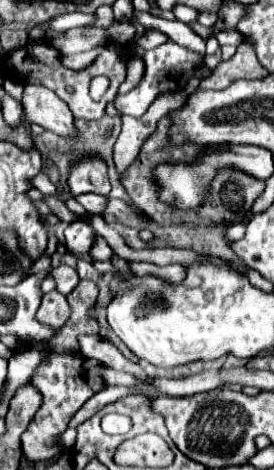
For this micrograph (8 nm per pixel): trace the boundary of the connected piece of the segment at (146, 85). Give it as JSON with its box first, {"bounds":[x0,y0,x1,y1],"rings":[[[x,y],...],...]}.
{"bounds":[115,39,211,117],"rings":[[[171,39],[165,41],[163,45],[151,49],[151,51],[145,51],[143,61],[145,61],[145,75],[143,75],[139,87],[135,87],[133,91],[129,91],[125,95],[117,95],[117,99],[115,99],[117,109],[121,113],[131,115],[131,117],[143,117],[145,111],[149,109],[149,105],[153,103],[153,99],[157,99],[159,95],[165,95],[165,93],[182,90],[189,83],[191,77],[205,79],[205,77],[211,75],[211,69],[205,65],[201,53],[195,53],[195,51],[191,51],[187,47],[181,47]]]}

